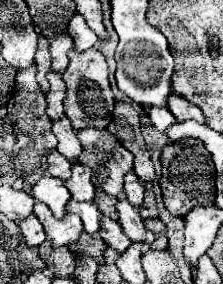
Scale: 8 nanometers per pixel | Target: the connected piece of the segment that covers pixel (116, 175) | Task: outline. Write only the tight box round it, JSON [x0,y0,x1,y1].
[76,127,134,197]

